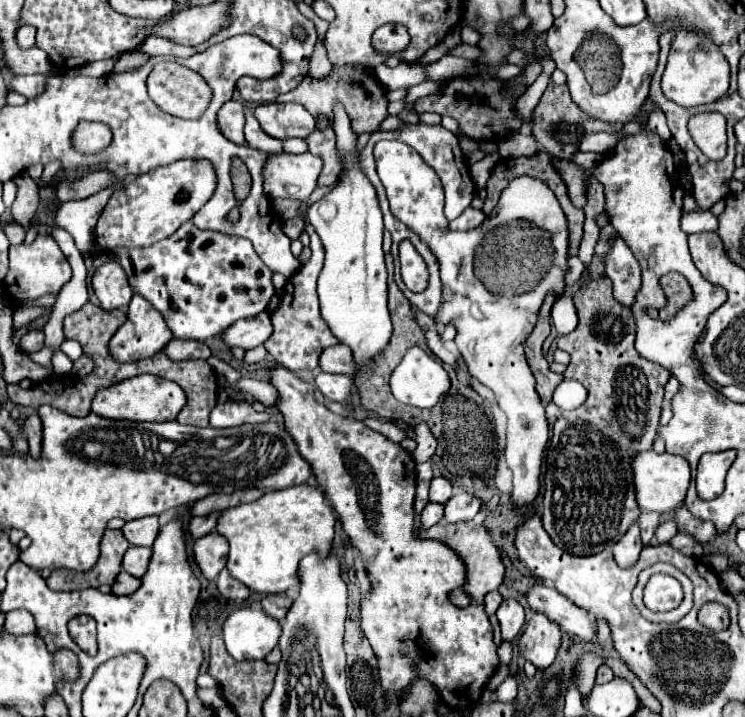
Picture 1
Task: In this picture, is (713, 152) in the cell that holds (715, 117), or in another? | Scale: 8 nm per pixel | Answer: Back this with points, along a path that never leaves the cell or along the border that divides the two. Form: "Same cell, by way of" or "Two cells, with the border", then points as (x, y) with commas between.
Same cell, by way of (714, 135)

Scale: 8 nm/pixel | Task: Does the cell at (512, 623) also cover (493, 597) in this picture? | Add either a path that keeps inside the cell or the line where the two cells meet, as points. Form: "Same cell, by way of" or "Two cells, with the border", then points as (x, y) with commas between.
Two cells, with the border (496, 615), (496, 612), (498, 611), (498, 608), (500, 607), (500, 604), (503, 602), (503, 600)

